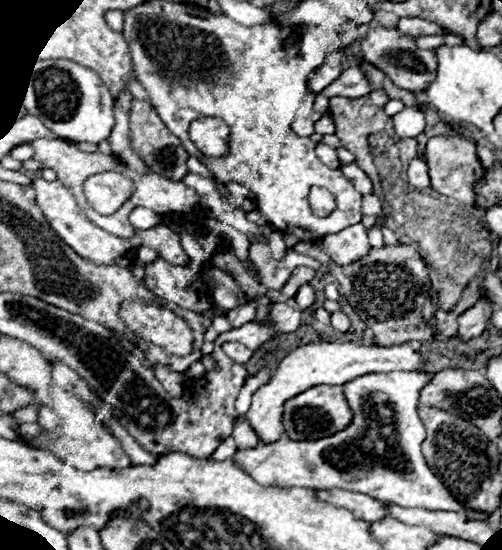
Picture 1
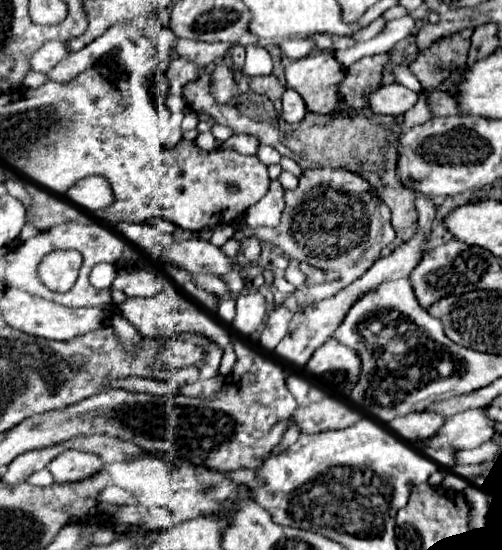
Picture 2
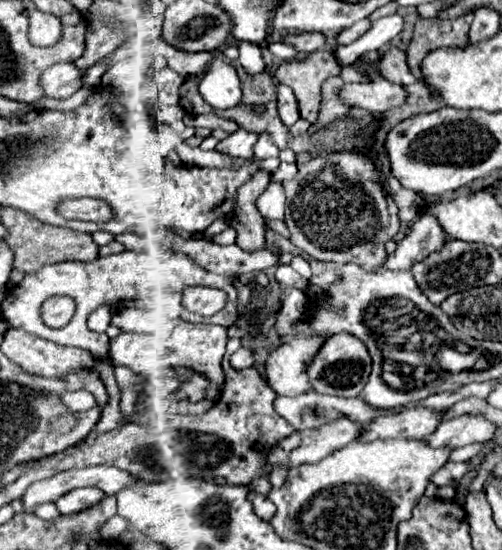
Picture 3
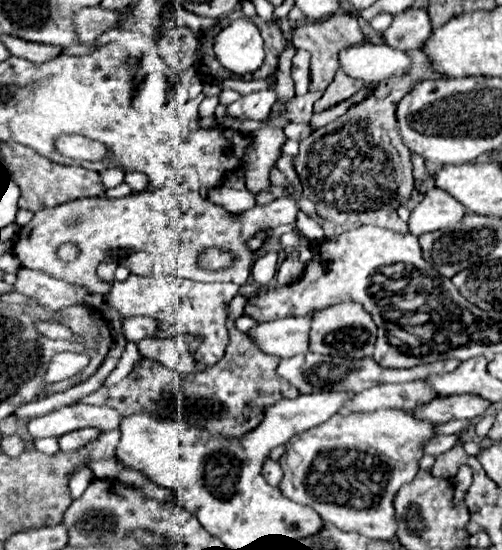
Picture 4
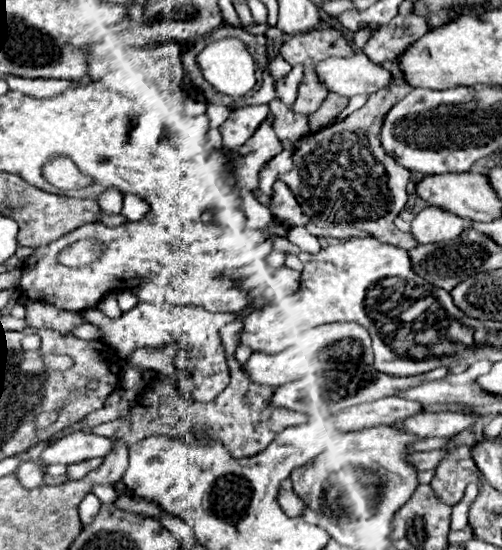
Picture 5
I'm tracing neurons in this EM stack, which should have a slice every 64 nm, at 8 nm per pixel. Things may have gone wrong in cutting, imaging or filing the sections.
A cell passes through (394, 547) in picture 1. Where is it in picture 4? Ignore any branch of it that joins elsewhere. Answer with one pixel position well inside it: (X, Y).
(465, 406)

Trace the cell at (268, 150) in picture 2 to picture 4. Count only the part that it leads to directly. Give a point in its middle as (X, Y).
(285, 88)

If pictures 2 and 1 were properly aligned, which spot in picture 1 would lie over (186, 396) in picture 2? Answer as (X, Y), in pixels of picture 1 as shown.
(147, 367)

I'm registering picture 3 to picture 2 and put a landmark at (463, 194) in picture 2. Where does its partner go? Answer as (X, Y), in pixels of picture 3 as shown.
(464, 188)

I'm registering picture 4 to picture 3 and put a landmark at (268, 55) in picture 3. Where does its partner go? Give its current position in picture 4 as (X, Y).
(289, 18)

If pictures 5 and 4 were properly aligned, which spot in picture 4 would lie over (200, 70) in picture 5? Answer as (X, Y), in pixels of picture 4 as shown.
(208, 53)

